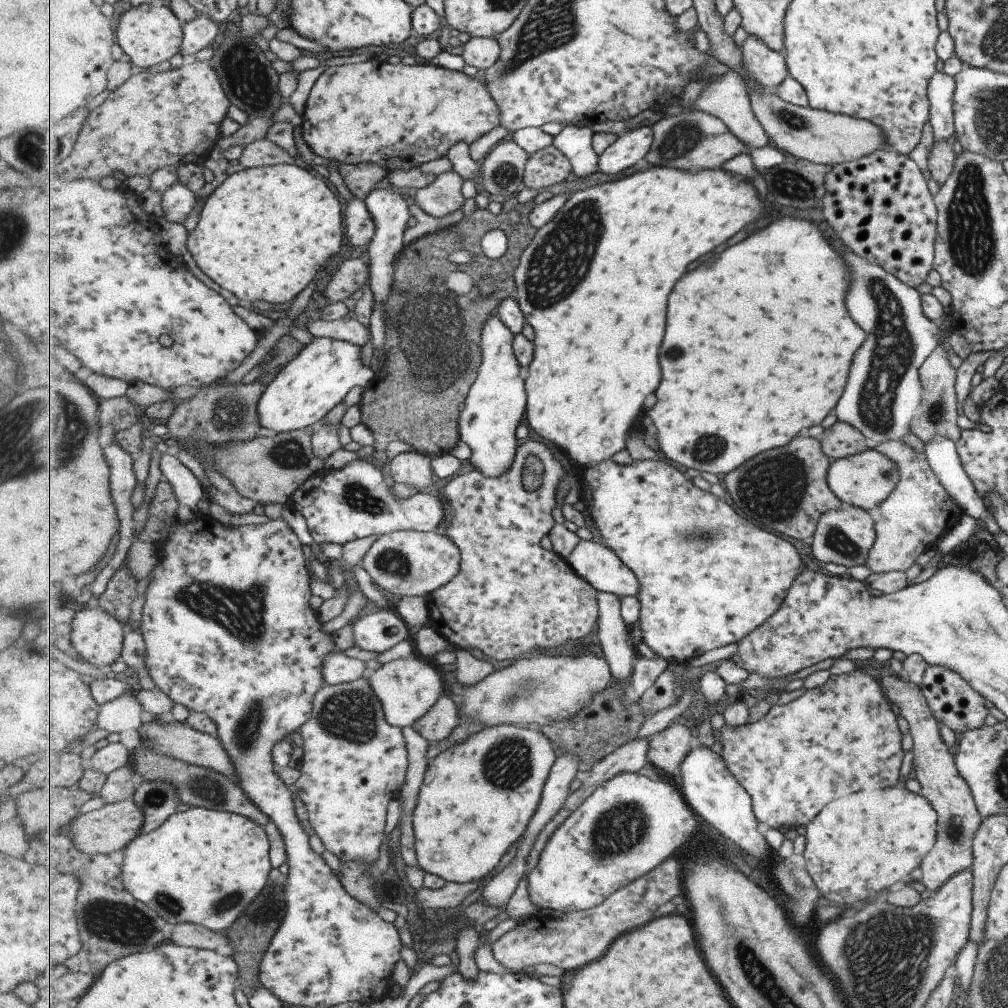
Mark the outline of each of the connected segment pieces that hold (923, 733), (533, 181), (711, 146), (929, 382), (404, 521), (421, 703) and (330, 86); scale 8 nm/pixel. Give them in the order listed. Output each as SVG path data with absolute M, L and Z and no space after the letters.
M885 666L879 669L876 681L883 688L888 700L899 708L899 714L908 724L908 733L912 741L912 765L920 785L918 795L927 800L937 816L935 842L919 862L922 872L920 882L929 892L934 892L954 874L970 868L973 834L977 832L982 818L975 808L969 787L963 777L959 776L954 758L939 737L939 725L933 720L919 688L903 675L891 674Z
M554 144L530 155L527 163L524 184L529 188L544 188L559 184L574 172L571 160Z
M693 110L660 118L659 121L659 124L655 124L654 146L646 156L650 166L669 166L679 170L721 170L723 164L738 154L750 156L752 153L751 148L745 146L743 140L735 136L723 120L709 112Z
M935 345L931 354L920 364L919 382L921 382L920 412L909 424L909 434L917 437L923 444L933 436L945 436L953 442L959 440L960 429L957 427L957 412L955 411L955 370L947 360L947 352L942 345Z
M363 459L313 475L293 494L291 503L304 517L313 540L319 545L325 542L343 545L355 538L379 537L395 531L433 532L446 514L441 500L430 493L417 492L409 498L397 498L385 474Z
M417 656L381 664L376 671L369 673L368 679L383 704L387 720L402 729L412 727L421 716L425 716L439 702L445 690L445 683L441 681L440 673L434 666Z
M372 58L364 62L339 65L336 67L329 67L319 80L313 86L313 90L307 100L305 107L305 114L302 116L303 138L307 142L307 146L317 154L318 157L334 160L341 164L358 165L361 163L373 163L386 168L388 171L394 170L410 170L411 168L419 168L421 164L431 162L433 160L447 157L449 150L459 144L459 142L467 142L471 144L479 140L481 136L487 134L490 130L497 127L503 127L501 124L501 110L499 104L495 102L495 98L487 84L481 82L479 78L469 77L462 71L452 71L445 67L432 65L430 62L415 63L413 65L403 65L401 63L389 64L386 61L381 61L379 58Z

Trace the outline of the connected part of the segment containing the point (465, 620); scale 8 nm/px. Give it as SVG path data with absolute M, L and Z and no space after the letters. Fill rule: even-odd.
M529 440L519 446L515 462L499 478L487 478L473 469L459 474L444 488L444 498L453 510L446 535L461 550L461 570L449 584L433 591L429 599L432 628L450 644L463 650L480 650L495 664L509 668L519 658L543 656L543 652L557 652L569 648L571 642L587 644L599 632L598 591L585 580L559 553L547 550L542 540L553 530L555 518L555 490L565 476L565 468L551 454L549 446L539 440ZM535 454L544 462L543 486L531 492L523 484L523 468L527 458Z

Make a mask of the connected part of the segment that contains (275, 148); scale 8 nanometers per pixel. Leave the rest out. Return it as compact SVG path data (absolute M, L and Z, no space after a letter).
M263 138L244 147L239 162L245 169L252 169L283 163L295 164L295 156L281 148L278 143Z

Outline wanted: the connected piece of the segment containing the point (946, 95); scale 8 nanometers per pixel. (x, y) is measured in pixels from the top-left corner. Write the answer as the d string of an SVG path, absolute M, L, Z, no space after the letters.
M935 71L927 80L928 119L933 144L947 140L954 134L953 128L953 77Z

